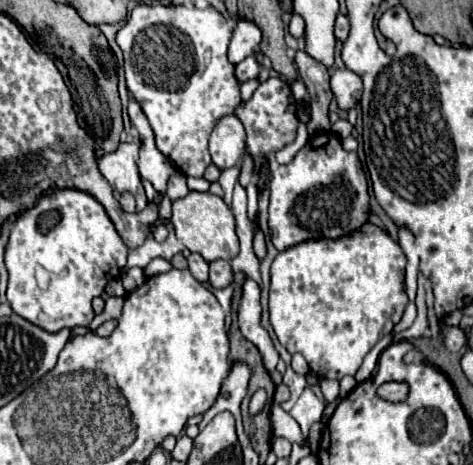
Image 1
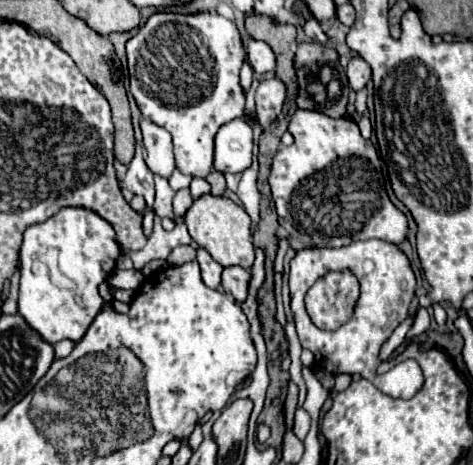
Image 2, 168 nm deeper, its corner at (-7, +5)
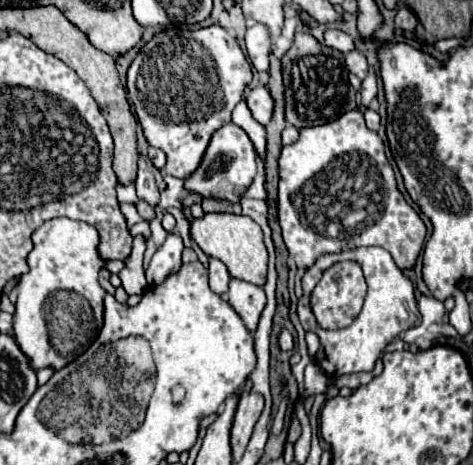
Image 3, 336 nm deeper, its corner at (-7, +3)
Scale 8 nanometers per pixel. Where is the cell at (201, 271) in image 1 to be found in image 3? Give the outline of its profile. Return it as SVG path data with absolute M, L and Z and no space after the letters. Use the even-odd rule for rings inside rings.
M211 258L209 260L209 286L215 294L225 294L229 290L229 280L231 280L231 274L227 270L227 266L221 262L221 260L215 260Z

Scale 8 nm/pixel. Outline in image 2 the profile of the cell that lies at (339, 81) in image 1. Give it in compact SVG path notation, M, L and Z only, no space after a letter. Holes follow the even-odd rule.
M351 58L349 60L349 66L347 66L347 80L349 80L349 86L351 90L361 90L367 86L367 82L371 80L371 68L365 60L361 58Z

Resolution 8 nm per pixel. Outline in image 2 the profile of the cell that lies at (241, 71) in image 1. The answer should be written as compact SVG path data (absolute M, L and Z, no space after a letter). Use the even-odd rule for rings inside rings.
M249 40L247 58L249 58L249 64L253 66L253 70L255 70L259 76L275 70L275 54L273 54L273 50L271 50L265 42Z

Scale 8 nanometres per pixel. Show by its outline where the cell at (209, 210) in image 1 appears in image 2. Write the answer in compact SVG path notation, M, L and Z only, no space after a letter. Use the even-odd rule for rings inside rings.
M203 194L197 198L191 208L185 212L185 224L189 228L191 238L205 248L215 262L221 266L243 266L249 268L255 258L255 248L251 242L251 218L249 214L235 204L233 200L225 196L213 196L213 194Z

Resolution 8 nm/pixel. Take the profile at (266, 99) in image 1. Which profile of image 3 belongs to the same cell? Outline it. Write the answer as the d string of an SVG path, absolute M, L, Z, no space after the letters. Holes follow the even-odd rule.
M259 86L259 88L253 88L247 92L247 106L253 114L253 118L259 122L259 124L267 124L271 120L271 114L273 114L273 98L269 94L269 90L265 86Z

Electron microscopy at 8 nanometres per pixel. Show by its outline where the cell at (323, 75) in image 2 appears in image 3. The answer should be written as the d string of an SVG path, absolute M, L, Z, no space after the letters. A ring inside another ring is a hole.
M309 32L295 34L293 46L281 56L281 72L285 84L285 118L295 128L321 126L357 108L357 92L349 84L349 72L343 54L321 44Z

